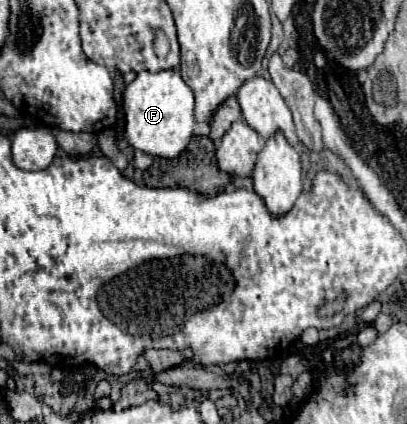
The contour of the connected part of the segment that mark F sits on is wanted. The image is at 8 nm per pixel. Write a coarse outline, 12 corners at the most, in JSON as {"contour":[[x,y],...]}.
{"contour":[[179,71],[125,87],[125,139],[173,159],[195,127]]}

